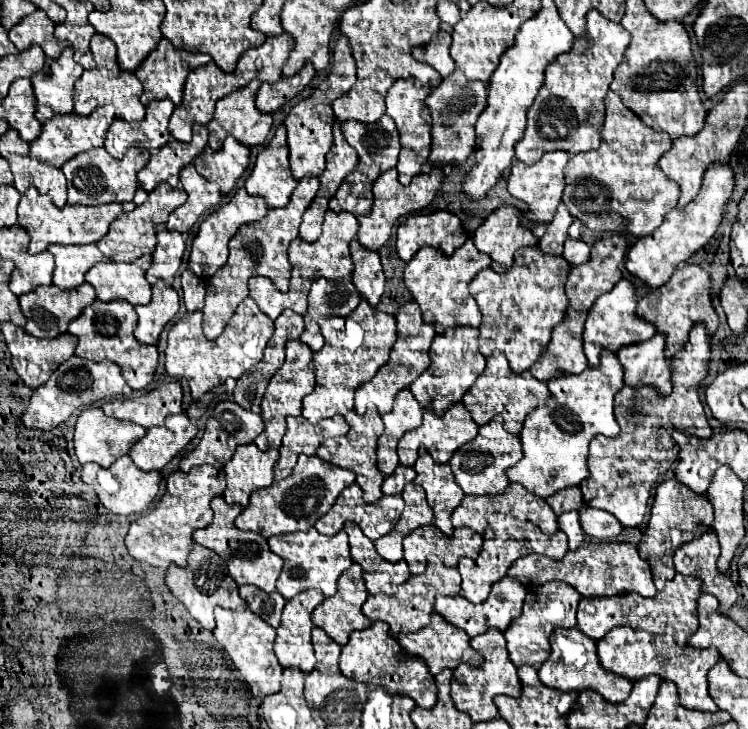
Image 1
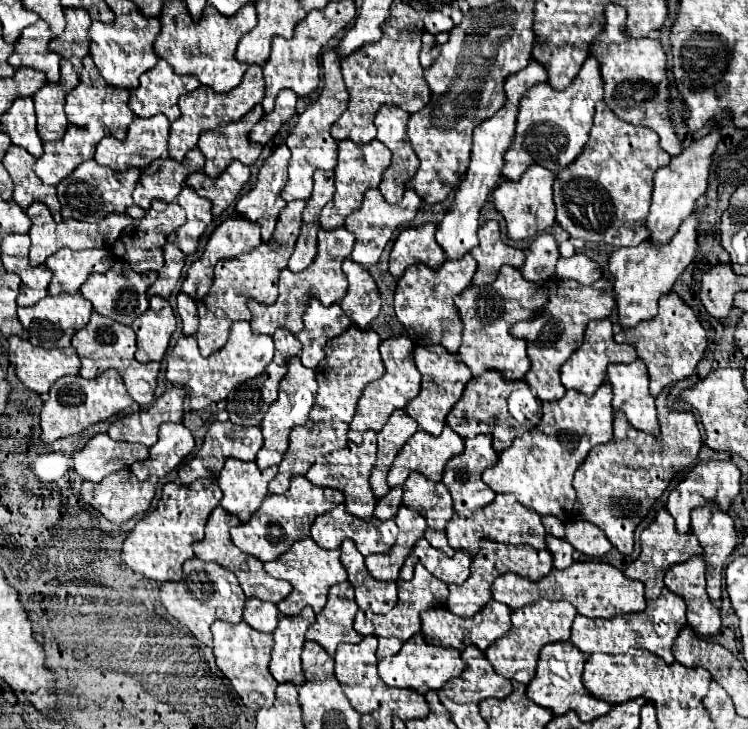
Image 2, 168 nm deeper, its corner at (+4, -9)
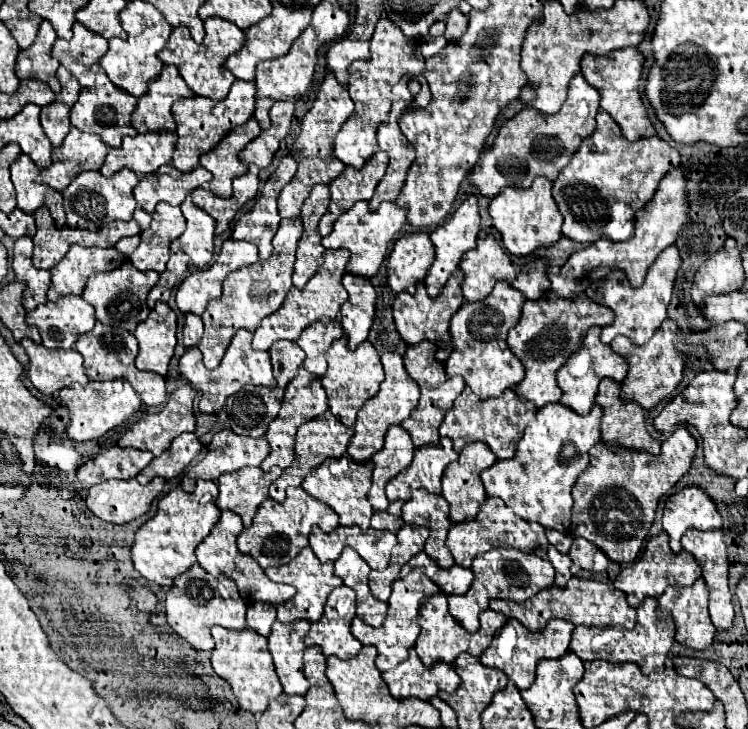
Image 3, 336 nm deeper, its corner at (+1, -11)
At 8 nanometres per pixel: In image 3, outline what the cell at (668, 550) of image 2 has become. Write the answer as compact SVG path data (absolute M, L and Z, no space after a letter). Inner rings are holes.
M661 531L659 535L655 535L647 541L643 557L639 557L637 563L625 567L613 585L627 593L631 607L639 607L643 603L643 599L647 599L647 597L661 597L667 585L691 585L691 583L695 583L697 577L699 577L699 563L695 561L695 557L691 557L685 551L681 551L679 555L673 553L669 547L669 535L665 531Z

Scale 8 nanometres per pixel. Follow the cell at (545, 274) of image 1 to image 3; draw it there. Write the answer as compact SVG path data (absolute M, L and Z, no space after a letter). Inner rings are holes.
M499 281L487 299L477 303L465 301L451 317L449 331L453 337L453 351L445 361L447 375L463 375L465 383L477 391L481 399L501 395L507 387L521 383L525 369L507 347L507 331L519 323L525 301L525 295L505 281Z

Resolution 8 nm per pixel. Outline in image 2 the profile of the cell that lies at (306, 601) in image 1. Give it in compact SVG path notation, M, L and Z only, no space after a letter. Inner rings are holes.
M306 607L300 615L296 617L278 617L278 627L274 629L274 649L272 649L272 661L270 661L270 673L278 683L294 683L302 685L304 683L304 673L302 673L302 645L304 645L304 635L308 627L314 621L314 611Z

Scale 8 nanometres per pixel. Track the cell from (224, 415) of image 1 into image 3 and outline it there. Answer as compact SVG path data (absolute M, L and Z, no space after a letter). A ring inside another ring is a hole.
M223 429L213 435L207 455L183 475L181 489L191 493L197 479L217 481L219 475L237 471L245 465L259 467L267 455L269 443L263 437L241 437L235 435L231 429Z

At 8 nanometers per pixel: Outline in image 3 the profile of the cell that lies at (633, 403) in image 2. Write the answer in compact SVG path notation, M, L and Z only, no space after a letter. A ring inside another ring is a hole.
M603 379L599 385L599 393L595 397L595 401L603 407L603 423L601 423L601 431L603 431L603 441L615 445L623 445L629 449L643 449L649 451L653 455L657 455L661 451L661 443L657 439L653 439L647 431L647 417L645 417L645 409L639 407L639 403L635 401L625 401L621 399L621 383L615 379Z

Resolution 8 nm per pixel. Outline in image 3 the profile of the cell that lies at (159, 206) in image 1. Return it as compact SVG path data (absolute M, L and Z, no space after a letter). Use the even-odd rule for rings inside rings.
M159 203L149 229L141 233L141 245L129 257L133 267L137 267L139 271L153 269L161 273L169 259L169 245L183 233L183 229L185 219L181 209L169 203Z

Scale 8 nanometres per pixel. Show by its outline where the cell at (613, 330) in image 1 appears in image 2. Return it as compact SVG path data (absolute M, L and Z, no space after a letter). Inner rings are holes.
M600 319L600 321L590 321L588 329L584 333L582 345L576 349L572 357L560 367L560 379L566 389L576 389L578 393L592 395L602 383L604 383L604 373L610 363L632 363L636 361L636 349L632 345L620 345L612 341L612 323L610 319Z

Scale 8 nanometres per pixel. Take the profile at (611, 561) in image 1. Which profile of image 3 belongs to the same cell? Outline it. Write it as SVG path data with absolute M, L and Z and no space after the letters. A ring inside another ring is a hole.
M571 577L569 583L561 589L557 585L551 585L549 589L539 591L539 595L533 595L533 599L525 603L515 603L507 599L491 599L489 609L501 611L507 617L519 619L525 627L531 627L531 631L539 631L547 625L549 619L565 619L573 625L587 625L587 627L635 627L637 611L627 603L627 595L613 587L613 583L597 581L597 579L583 579L583 577Z

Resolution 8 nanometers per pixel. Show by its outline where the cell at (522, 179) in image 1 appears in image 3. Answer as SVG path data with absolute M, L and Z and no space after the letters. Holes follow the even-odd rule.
M537 177L533 185L527 189L515 189L515 187L503 189L491 201L489 213L493 217L493 225L501 233L503 245L513 255L529 255L537 247L553 245L561 237L563 217L559 215L559 209L551 197L551 181L547 177Z

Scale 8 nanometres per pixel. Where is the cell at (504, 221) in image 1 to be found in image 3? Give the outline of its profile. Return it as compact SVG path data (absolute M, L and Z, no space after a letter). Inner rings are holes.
M493 235L479 237L477 247L463 255L459 269L465 273L463 297L467 301L485 299L497 281L511 283L517 277L513 261Z

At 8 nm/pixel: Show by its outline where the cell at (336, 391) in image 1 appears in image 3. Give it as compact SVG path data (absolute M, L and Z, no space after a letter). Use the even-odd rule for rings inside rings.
M347 337L335 339L335 343L327 349L325 357L327 357L329 367L327 367L327 373L321 379L321 385L323 385L323 389L325 389L327 397L329 397L329 411L343 425L353 427L359 407L363 407L363 403L367 399L371 399L379 391L379 385L385 379L381 357L379 357L377 349L369 341L363 341L357 349L349 349Z

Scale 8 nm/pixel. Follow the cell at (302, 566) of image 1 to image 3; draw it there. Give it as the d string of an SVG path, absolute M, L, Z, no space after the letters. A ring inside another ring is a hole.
M303 547L301 553L287 565L281 565L281 567L269 567L265 569L267 577L275 583L287 583L287 585L293 585L297 589L295 597L277 605L277 619L281 623L293 623L297 619L311 619L311 621L317 621L319 615L323 615L323 609L327 605L327 597L329 593L343 585L343 581L333 573L333 561L327 561L327 563L321 563L315 553L311 551L311 547Z

